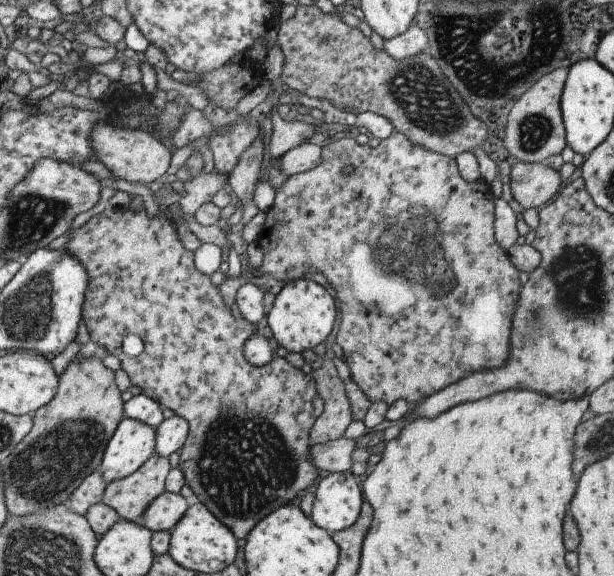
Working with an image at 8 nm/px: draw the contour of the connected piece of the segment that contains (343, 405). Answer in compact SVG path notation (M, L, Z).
M322 360L320 366L310 373L310 377L315 383L317 394L323 399L323 410L320 412L318 419L314 420L309 431L311 444L320 444L335 440L341 437L344 429L351 419L351 409L349 401L343 386L343 381L338 378L338 373L331 361Z

